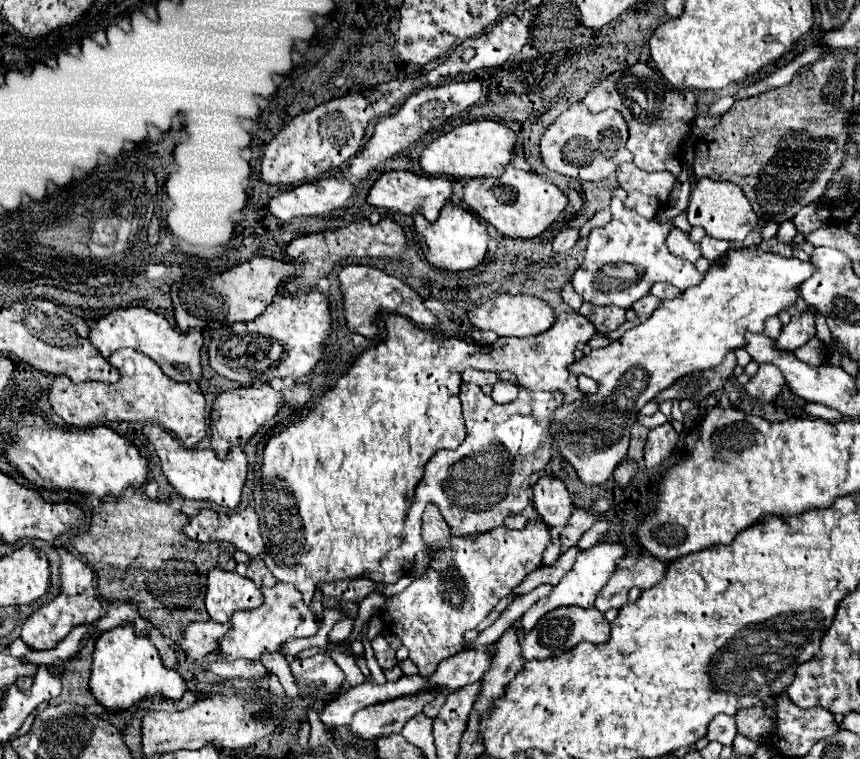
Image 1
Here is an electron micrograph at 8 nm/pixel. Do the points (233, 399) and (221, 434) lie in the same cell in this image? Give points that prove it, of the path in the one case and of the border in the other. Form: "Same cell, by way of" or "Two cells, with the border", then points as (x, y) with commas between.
Same cell, by way of (238, 419)

